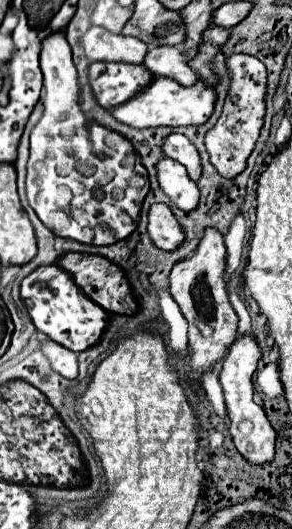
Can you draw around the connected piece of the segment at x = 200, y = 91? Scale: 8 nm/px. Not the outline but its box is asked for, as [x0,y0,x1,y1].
[111,78,215,128]

